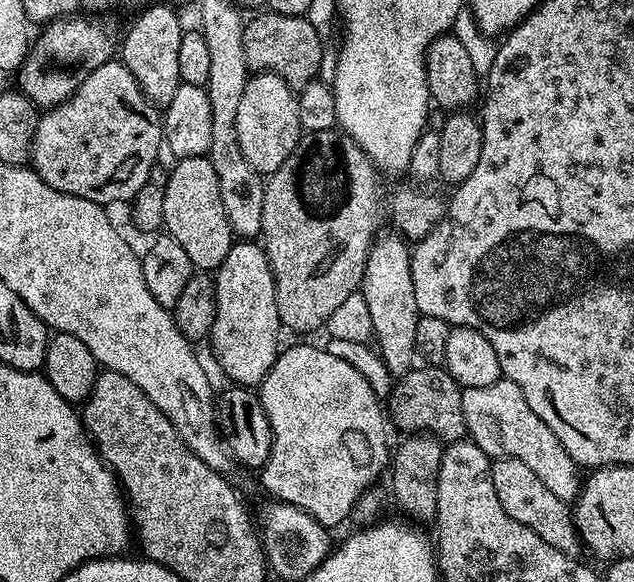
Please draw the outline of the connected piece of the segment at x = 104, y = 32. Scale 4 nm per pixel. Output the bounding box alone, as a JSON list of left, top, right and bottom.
[17,16,120,108]

